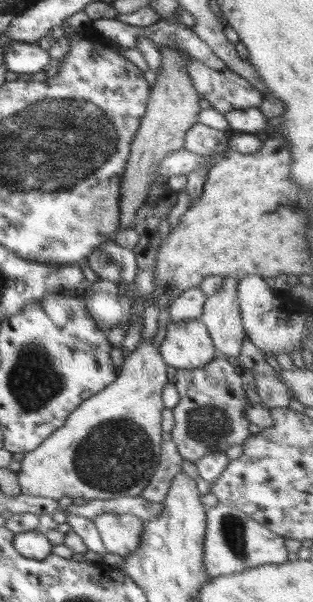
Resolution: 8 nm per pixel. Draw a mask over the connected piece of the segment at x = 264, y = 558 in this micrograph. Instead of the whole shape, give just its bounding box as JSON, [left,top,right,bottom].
[202,504,288,578]

